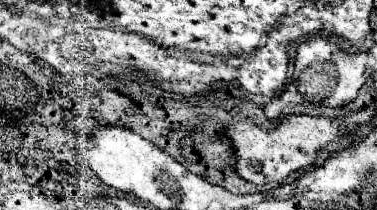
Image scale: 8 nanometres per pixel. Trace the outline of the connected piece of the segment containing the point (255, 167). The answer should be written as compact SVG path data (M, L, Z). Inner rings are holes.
M286 116L274 130L262 130L250 122L236 122L226 130L234 138L234 152L238 152L238 174L252 184L282 182L288 174L314 166L314 160L322 148L332 142L340 142L346 132L334 126L328 118L312 116Z

